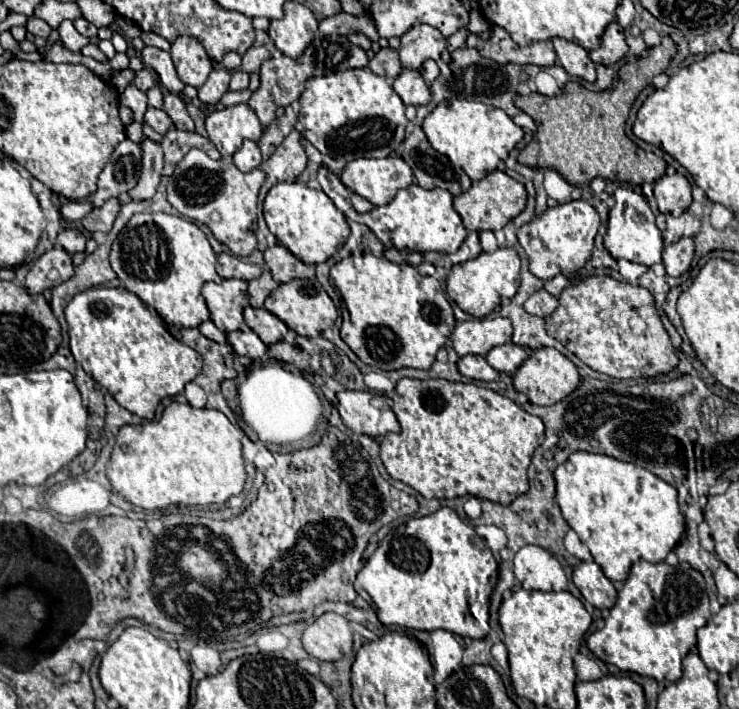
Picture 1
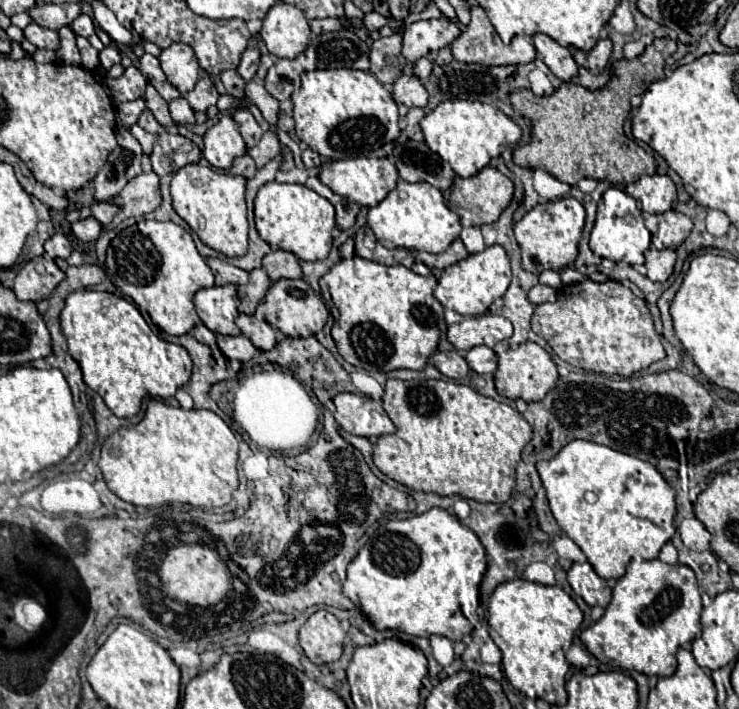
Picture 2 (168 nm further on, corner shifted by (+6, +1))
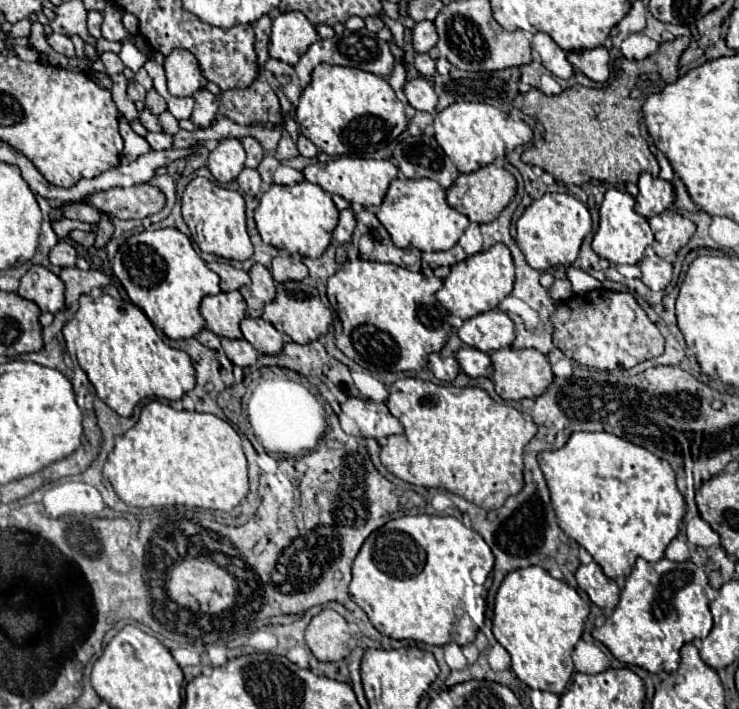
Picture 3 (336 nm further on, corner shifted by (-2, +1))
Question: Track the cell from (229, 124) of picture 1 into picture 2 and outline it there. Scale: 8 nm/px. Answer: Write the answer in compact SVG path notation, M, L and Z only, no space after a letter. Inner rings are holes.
M222 117L208 133L204 135L204 151L202 155L214 169L228 171L236 157L246 153L246 145L238 133L238 125L234 125L232 117Z

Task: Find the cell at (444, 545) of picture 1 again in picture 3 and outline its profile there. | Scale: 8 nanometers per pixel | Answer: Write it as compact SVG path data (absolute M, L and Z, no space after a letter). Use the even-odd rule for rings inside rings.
M406 515L388 521L364 541L352 565L350 595L366 611L372 625L382 635L392 639L414 639L426 645L458 643L464 647L474 641L476 631L484 625L492 567L494 555L486 541L480 537L480 533L466 527L456 517Z

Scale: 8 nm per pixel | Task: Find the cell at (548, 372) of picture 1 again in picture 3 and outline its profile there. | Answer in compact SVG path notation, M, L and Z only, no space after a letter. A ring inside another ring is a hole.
M498 349L492 351L492 365L494 365L494 385L496 385L496 393L506 399L506 401L520 401L524 397L536 399L540 397L550 383L554 381L554 373L552 373L552 365L548 361L548 357L544 353L540 353L538 349Z

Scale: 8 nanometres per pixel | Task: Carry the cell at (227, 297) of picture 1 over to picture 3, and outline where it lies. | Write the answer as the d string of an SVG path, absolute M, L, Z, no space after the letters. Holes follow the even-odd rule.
M240 291L204 297L200 313L206 319L206 327L218 337L242 339L238 323L242 317L246 317L246 301L240 295Z

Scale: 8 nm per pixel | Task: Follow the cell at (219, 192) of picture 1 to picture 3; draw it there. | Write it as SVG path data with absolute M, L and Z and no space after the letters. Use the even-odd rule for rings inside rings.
M194 177L182 193L182 217L202 251L236 261L246 261L252 255L254 247L246 231L246 201L240 191L220 187L206 177Z

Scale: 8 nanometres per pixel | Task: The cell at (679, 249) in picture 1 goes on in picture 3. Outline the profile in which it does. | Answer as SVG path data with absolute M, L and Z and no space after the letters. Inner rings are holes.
M648 249L646 255L642 257L640 269L642 269L642 281L652 291L666 289L670 285L670 281L672 281L672 263L658 257L652 249Z

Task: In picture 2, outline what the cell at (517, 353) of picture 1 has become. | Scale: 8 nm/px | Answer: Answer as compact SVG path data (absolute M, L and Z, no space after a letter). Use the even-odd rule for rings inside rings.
M480 345L480 347L474 347L470 349L466 355L464 355L468 367L480 375L486 375L486 373L494 373L496 371L496 355L490 347L486 345Z

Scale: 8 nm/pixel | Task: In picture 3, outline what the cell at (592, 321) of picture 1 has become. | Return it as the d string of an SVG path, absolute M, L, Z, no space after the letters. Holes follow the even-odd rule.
M594 289L584 295L574 295L558 303L550 321L554 325L552 341L568 359L602 371L630 369L636 363L664 353L662 333L628 291Z

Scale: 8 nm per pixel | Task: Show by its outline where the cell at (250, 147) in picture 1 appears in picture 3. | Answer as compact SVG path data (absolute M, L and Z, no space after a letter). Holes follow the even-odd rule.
M244 167L238 175L238 183L240 183L240 189L244 193L250 193L250 195L256 195L256 197L260 197L262 191L264 191L264 183L262 183L258 169L246 169Z

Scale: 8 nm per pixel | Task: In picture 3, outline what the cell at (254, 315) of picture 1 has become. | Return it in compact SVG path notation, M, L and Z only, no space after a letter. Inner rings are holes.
M244 317L240 321L240 329L246 341L252 343L252 347L266 355L276 355L284 347L284 335L268 321Z

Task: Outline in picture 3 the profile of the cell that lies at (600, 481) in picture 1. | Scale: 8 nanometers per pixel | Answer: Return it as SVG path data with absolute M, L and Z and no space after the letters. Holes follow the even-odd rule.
M574 433L562 449L538 455L540 469L546 477L552 507L560 519L562 531L578 541L610 577L628 577L638 557L660 561L668 543L678 535L684 517L684 497L678 491L676 477L668 461L658 459L648 449L632 445L612 433Z

